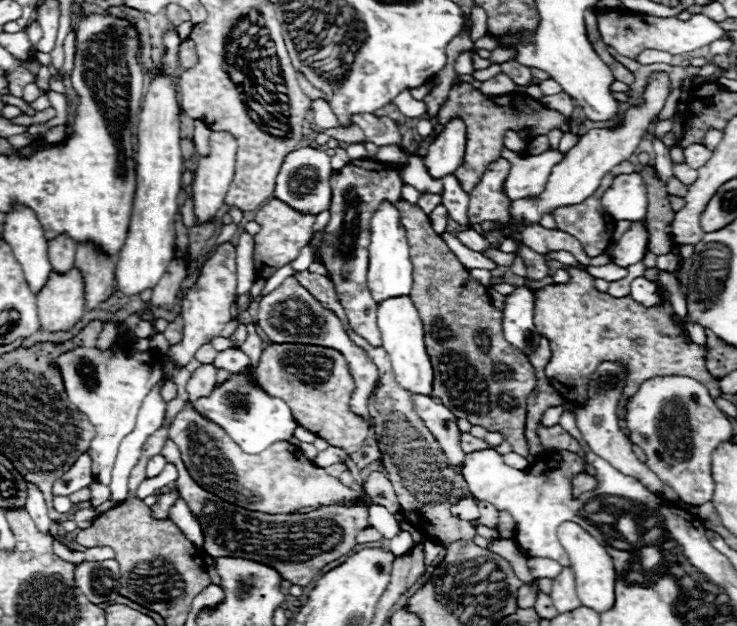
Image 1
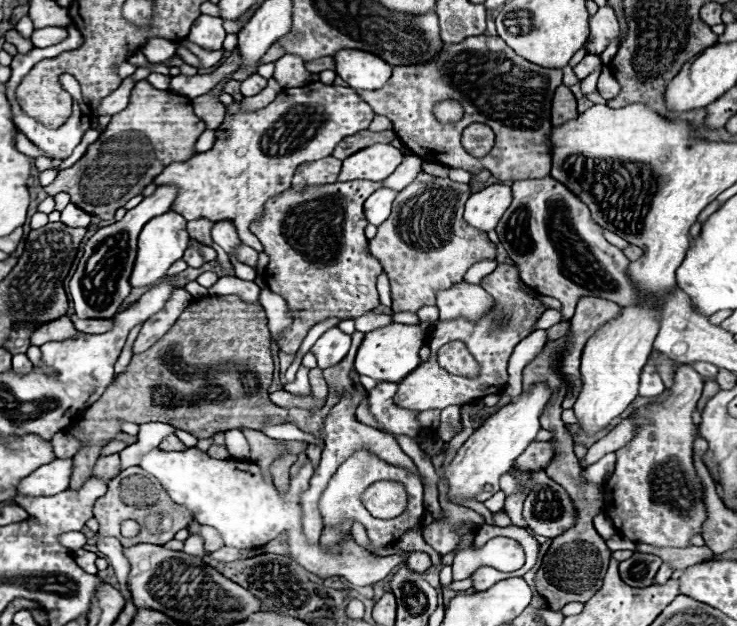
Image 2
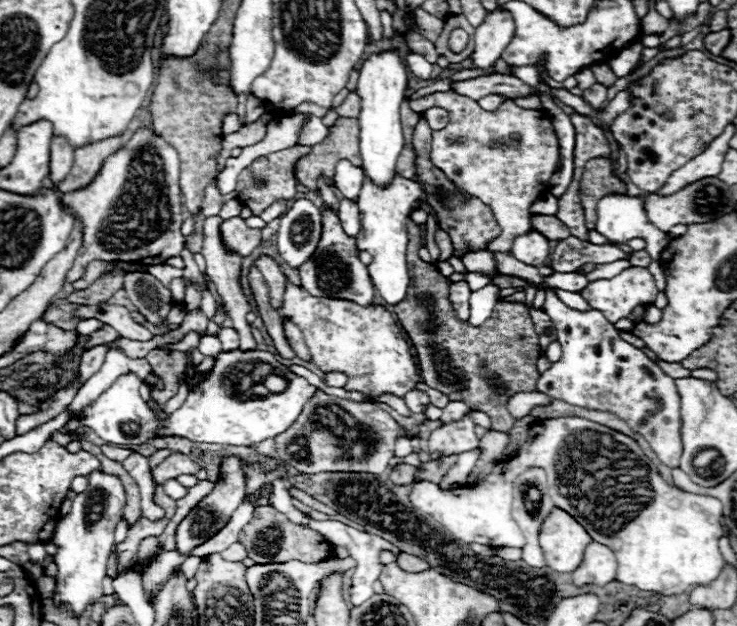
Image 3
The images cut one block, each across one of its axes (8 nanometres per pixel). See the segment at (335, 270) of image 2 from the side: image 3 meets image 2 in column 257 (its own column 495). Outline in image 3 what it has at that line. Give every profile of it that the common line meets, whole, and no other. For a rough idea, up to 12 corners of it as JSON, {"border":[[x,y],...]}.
{"border":[[414,128],[416,180],[450,234],[454,256],[500,234],[490,208],[464,196],[430,160],[432,128]]}

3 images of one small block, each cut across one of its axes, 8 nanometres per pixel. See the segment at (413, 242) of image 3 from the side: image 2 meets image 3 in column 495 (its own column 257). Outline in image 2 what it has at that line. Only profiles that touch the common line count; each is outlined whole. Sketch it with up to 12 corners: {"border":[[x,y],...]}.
{"border":[[192,298],[68,432],[80,490],[122,422],[282,424],[262,306]]}

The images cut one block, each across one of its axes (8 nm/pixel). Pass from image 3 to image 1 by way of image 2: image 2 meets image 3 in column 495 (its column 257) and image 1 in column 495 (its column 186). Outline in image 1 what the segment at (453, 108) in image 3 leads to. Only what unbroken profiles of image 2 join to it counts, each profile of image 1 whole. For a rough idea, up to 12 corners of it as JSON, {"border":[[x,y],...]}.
{"border":[[498,158],[470,192],[472,222],[510,216],[512,200],[504,194],[510,162]]}

